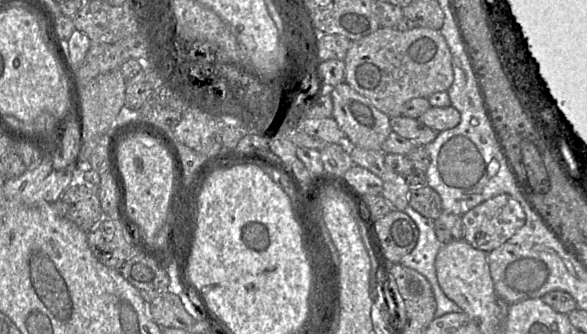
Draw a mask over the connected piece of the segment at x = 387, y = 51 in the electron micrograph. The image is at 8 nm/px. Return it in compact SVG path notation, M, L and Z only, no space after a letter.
M380 27L375 32L353 40L345 62L345 81L390 118L403 116L403 106L414 98L428 98L437 92L447 92L453 82L450 49L439 30L414 27L408 31Z

